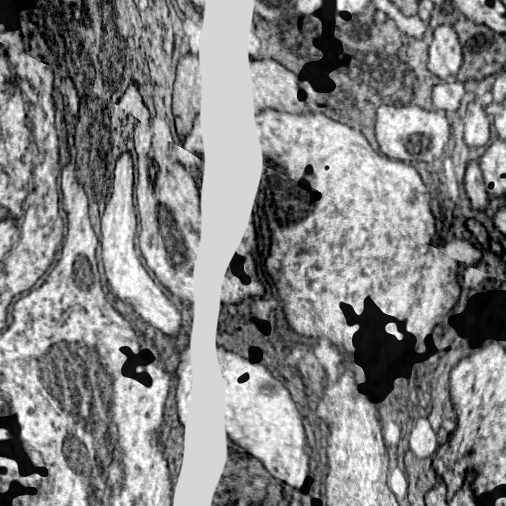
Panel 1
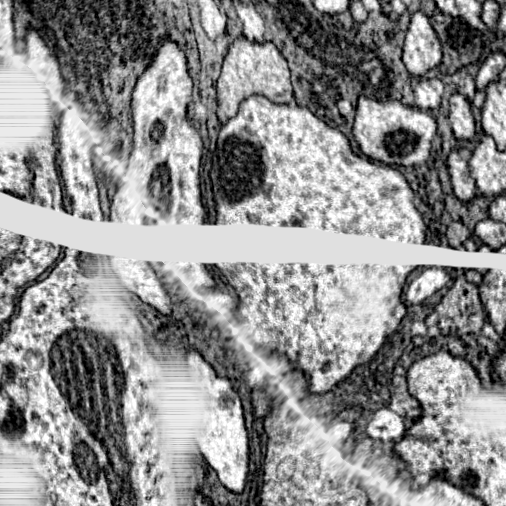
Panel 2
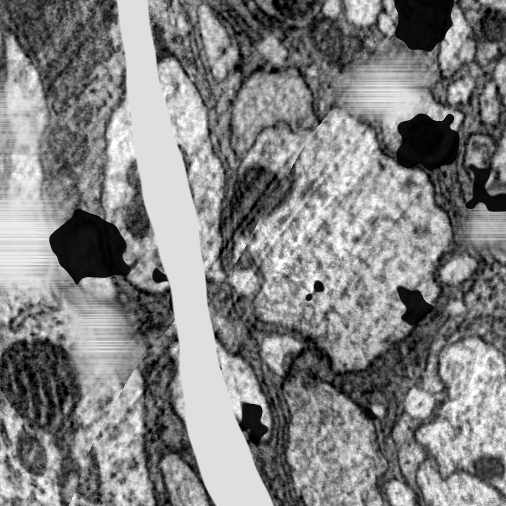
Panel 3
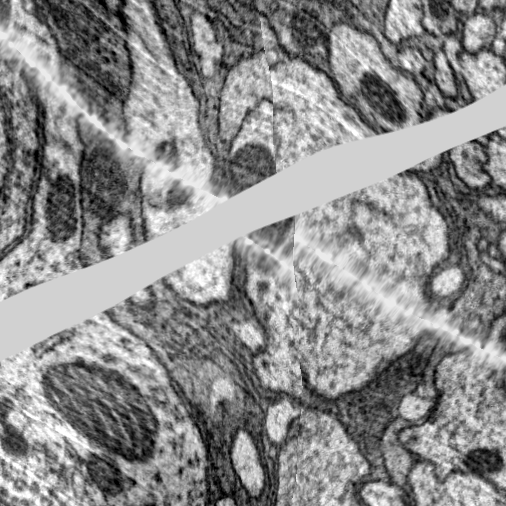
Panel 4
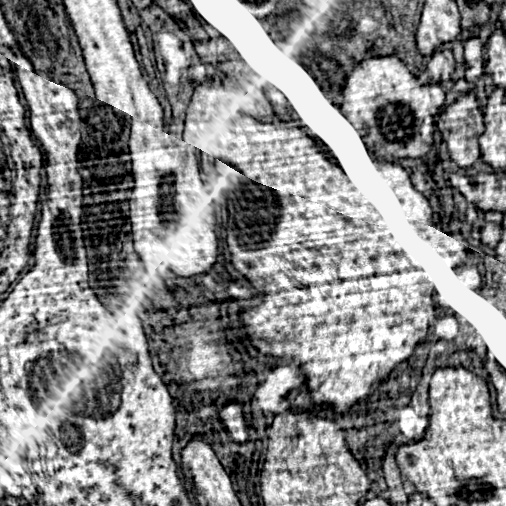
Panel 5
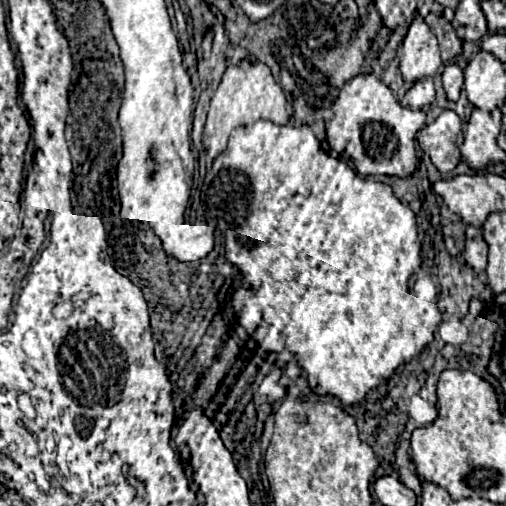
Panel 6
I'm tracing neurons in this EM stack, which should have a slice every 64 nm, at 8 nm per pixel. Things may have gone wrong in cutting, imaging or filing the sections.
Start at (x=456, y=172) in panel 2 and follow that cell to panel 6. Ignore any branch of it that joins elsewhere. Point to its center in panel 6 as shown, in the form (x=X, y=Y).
(x=442, y=140)

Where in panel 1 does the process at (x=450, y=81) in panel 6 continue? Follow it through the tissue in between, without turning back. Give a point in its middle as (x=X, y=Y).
(x=477, y=125)

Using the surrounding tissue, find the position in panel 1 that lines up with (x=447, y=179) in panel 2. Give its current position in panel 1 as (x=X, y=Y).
(x=457, y=175)

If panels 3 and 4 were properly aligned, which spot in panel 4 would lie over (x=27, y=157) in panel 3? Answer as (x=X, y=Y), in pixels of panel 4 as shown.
(x=60, y=131)

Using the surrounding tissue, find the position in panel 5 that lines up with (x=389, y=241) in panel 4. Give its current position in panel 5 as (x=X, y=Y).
(x=392, y=256)

